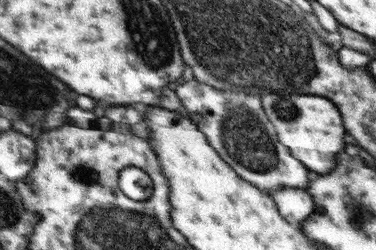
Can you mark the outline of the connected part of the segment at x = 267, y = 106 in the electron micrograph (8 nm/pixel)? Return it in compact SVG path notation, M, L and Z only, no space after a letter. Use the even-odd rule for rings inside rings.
M263 96L263 108L270 121L277 128L277 133L283 146L286 146L299 162L305 165L312 173L327 174L338 166L337 156L345 148L345 128L341 110L331 99L319 96Z

